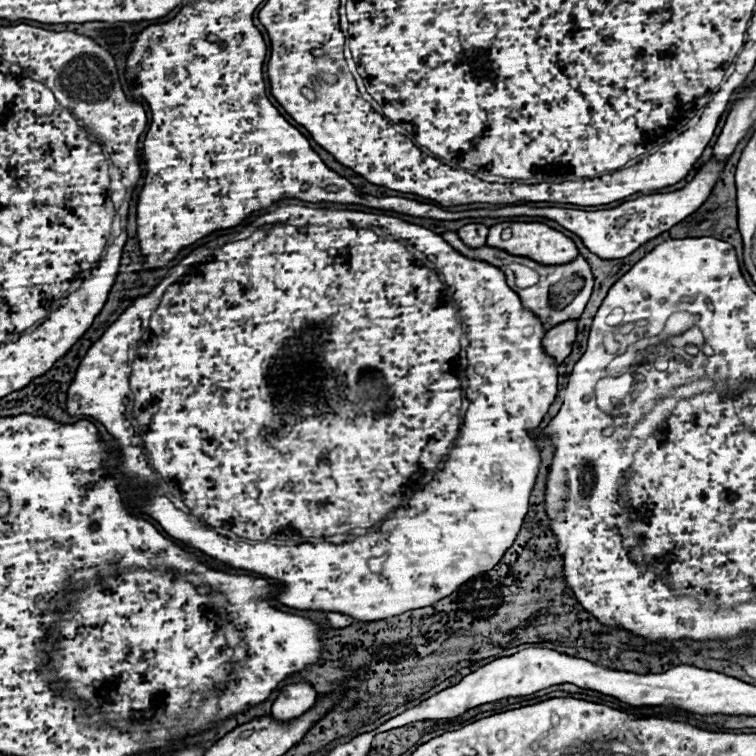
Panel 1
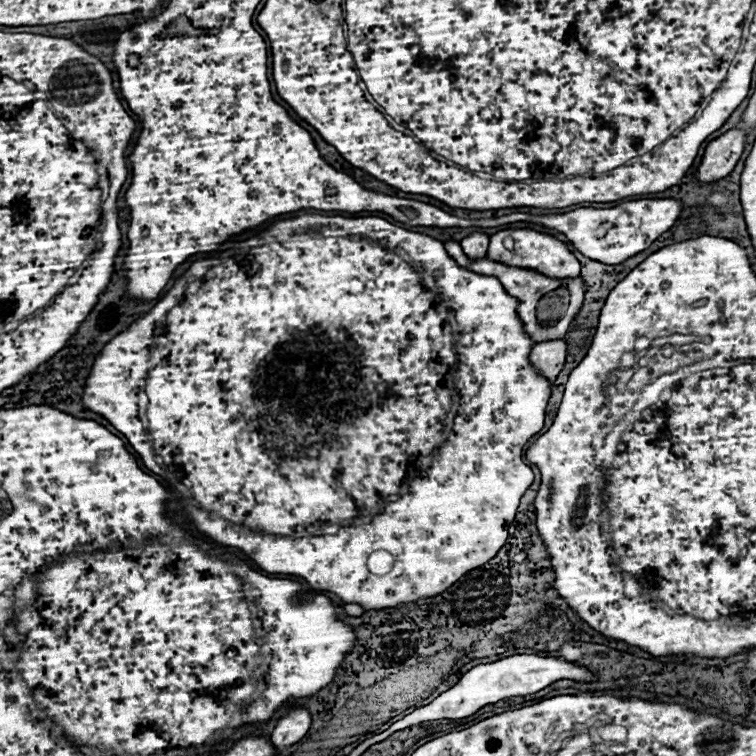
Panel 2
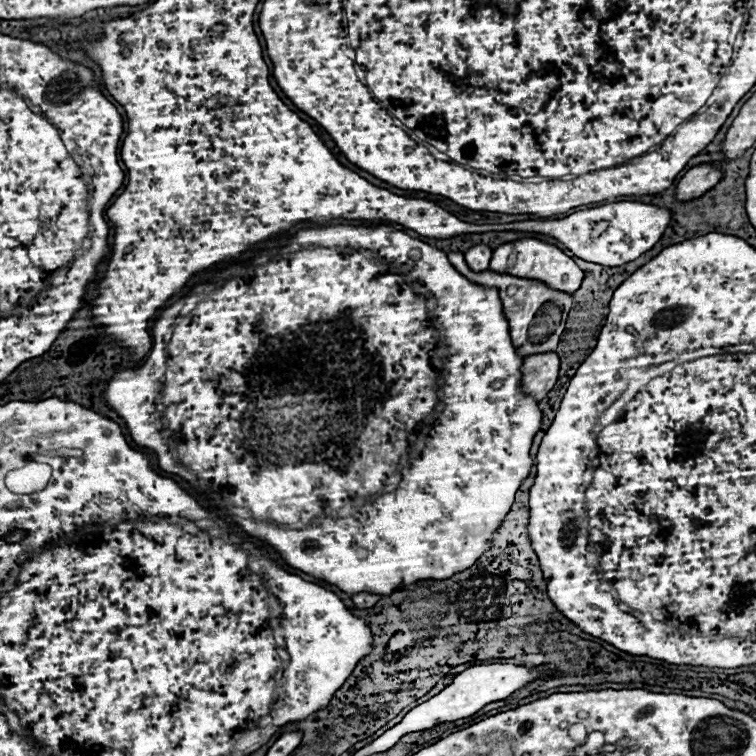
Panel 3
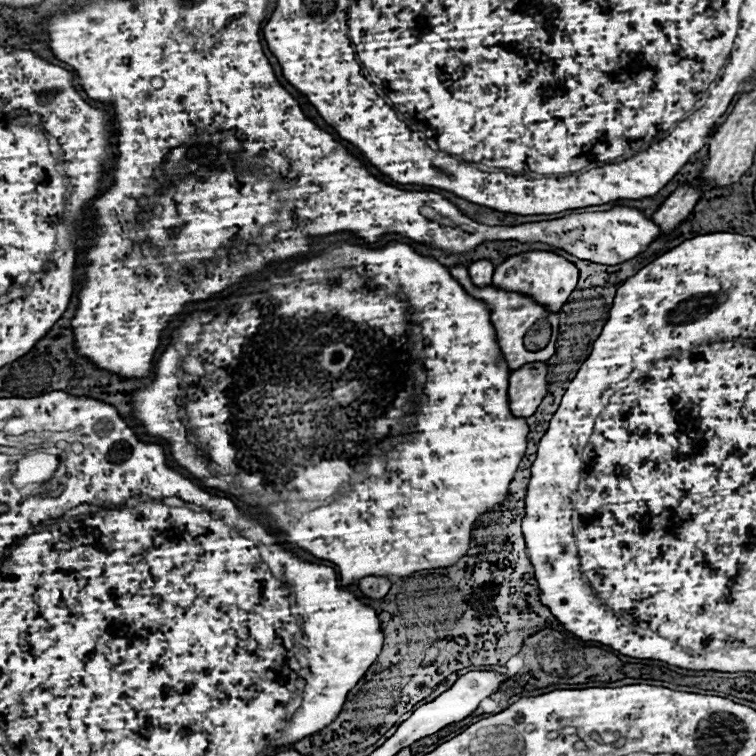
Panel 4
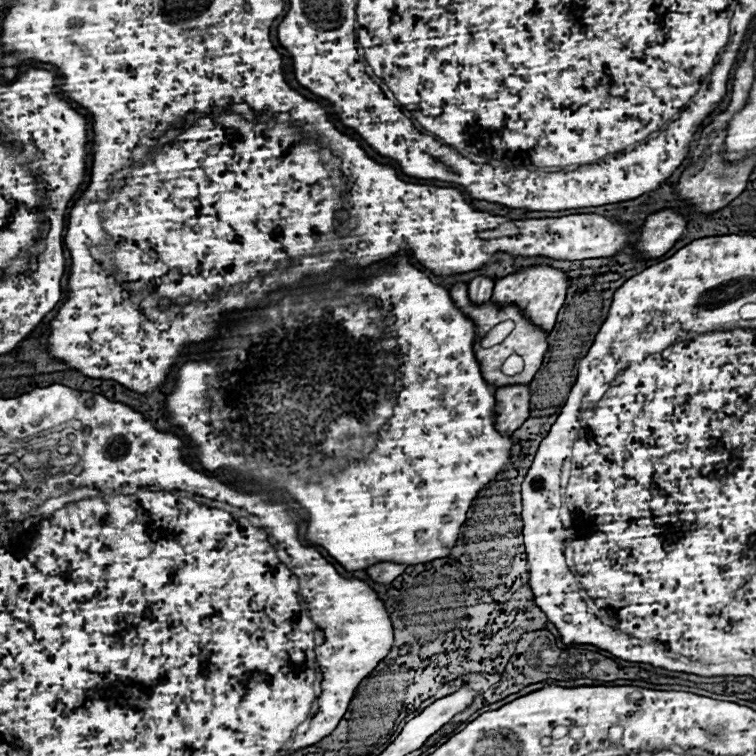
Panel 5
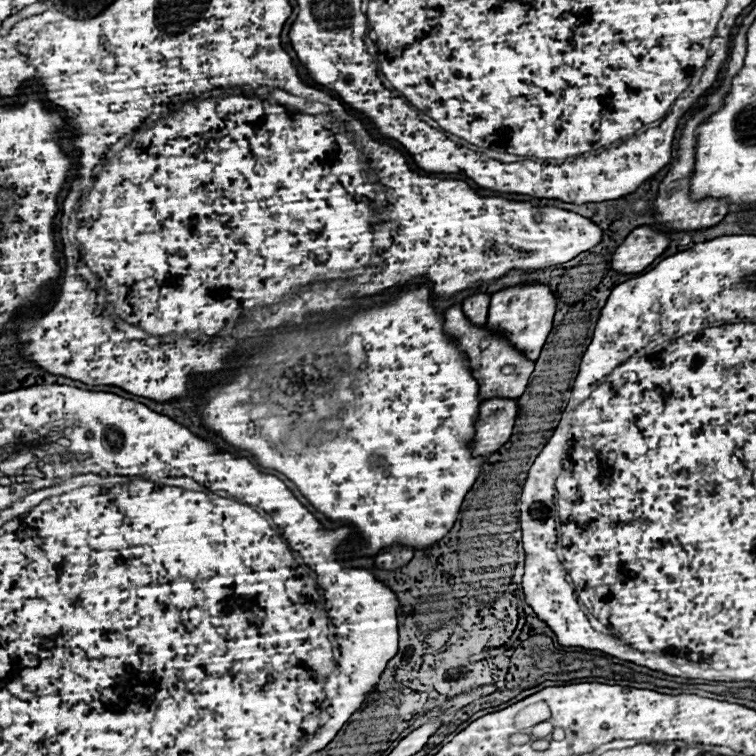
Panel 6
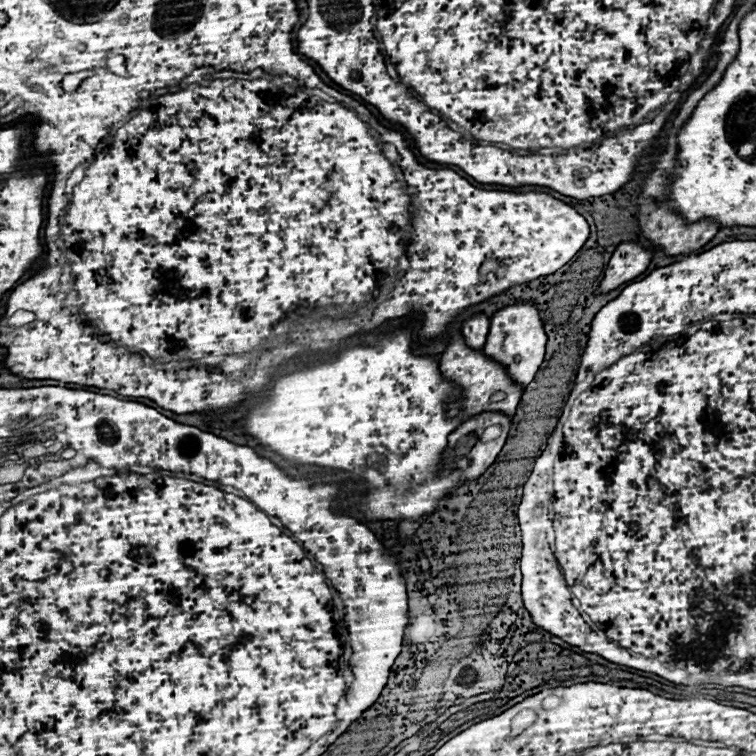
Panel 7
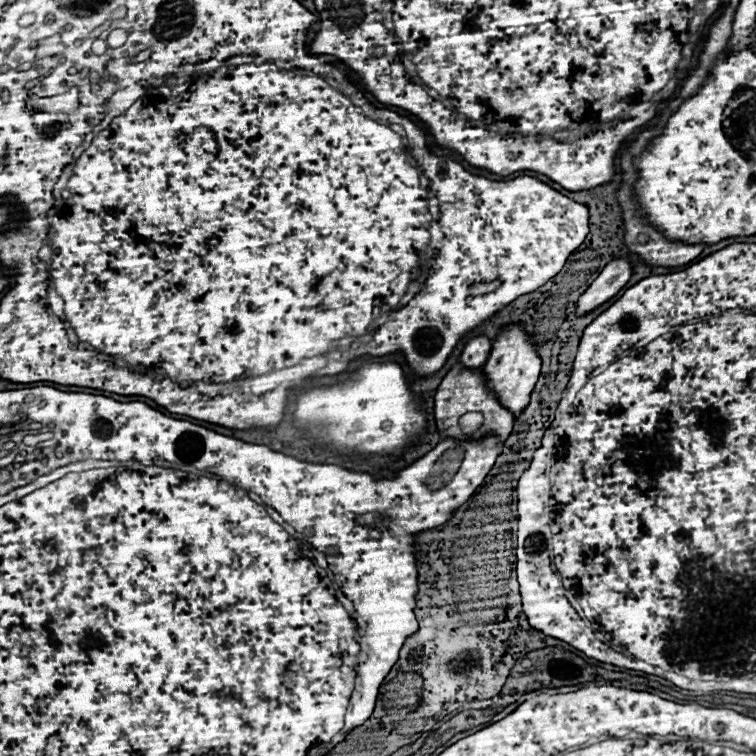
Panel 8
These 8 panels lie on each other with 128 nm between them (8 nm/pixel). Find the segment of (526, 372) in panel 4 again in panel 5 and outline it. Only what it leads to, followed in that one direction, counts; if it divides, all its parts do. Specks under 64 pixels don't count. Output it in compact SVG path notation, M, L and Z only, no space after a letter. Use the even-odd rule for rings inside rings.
M526 384L504 386L496 390L496 430L510 436L530 416L530 390Z

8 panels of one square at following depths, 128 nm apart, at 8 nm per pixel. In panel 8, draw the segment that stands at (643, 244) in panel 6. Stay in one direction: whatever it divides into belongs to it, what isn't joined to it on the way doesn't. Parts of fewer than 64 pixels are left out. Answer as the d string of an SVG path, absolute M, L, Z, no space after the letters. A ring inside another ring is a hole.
M612 260L608 266L604 266L600 276L586 288L586 292L578 298L576 316L578 318L586 316L604 302L608 302L610 298L614 298L626 286L630 276L632 276L632 266L628 260Z

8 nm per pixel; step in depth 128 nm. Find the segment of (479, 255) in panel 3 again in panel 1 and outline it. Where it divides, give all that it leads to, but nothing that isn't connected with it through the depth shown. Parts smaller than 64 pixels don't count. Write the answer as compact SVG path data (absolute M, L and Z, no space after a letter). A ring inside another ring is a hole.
M466 224L458 230L458 236L462 242L466 242L466 246L470 248L478 248L486 244L486 236L488 236L488 228L482 224Z

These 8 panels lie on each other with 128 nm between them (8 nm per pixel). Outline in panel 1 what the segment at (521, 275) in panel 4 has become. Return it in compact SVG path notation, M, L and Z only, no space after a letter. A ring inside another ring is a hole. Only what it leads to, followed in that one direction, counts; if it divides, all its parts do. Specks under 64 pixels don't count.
M504 222L504 224L490 226L490 234L488 234L486 244L494 246L494 248L500 248L500 250L506 250L508 254L514 254L514 256L530 258L530 260L534 260L538 264L546 264L546 266L568 264L578 256L578 248L568 236L564 236L562 232L558 232L558 230L554 230L554 228L546 226L546 224L538 224L538 222ZM504 228L512 230L512 238L510 240L502 240L500 238Z

